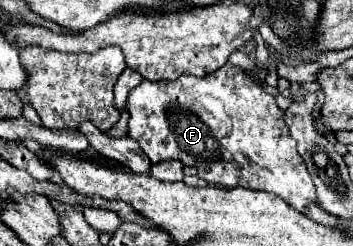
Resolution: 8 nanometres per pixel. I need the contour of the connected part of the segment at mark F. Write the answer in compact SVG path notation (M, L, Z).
M225 63L221 69L205 77L183 75L175 81L157 83L143 79L141 85L131 89L127 97L127 109L131 113L129 137L139 143L151 163L177 159L183 165L197 167L199 177L211 185L271 191L309 219L329 227L337 227L337 217L321 211L321 207L315 203L315 187L311 175L305 167L305 161L301 161L297 147L289 137L289 131L285 129L283 111L277 107L275 97L261 85L257 85L241 67Z

